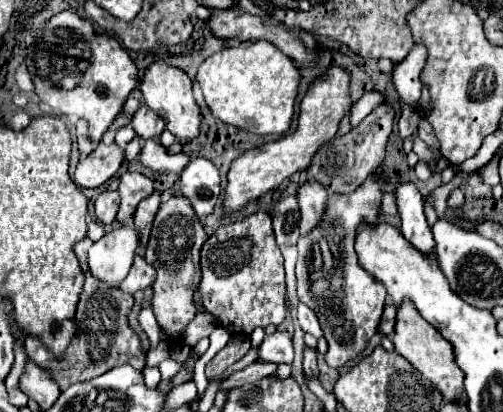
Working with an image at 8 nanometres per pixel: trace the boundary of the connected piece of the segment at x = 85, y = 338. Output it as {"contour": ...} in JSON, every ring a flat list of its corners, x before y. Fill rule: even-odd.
{"contour":[[86,237,80,243,76,243,76,255,80,257,82,269,86,273,86,283,84,283,84,291,80,295,80,303,78,303,78,311,76,311,76,337,72,339,66,355,62,361,54,359,48,349,32,337,26,337,26,353,28,357,42,369,50,371,52,379,58,383,60,391,68,389,74,383,80,381,90,381,114,367,120,365,132,365,134,369,142,371,144,369,144,353,140,347,140,339,138,335,130,329,128,325,128,313,132,309,134,297,132,295,124,295,118,289,108,289,104,285,100,285,100,281,96,281,90,273,88,273,88,265,86,265,86,251,92,245,92,241]]}

